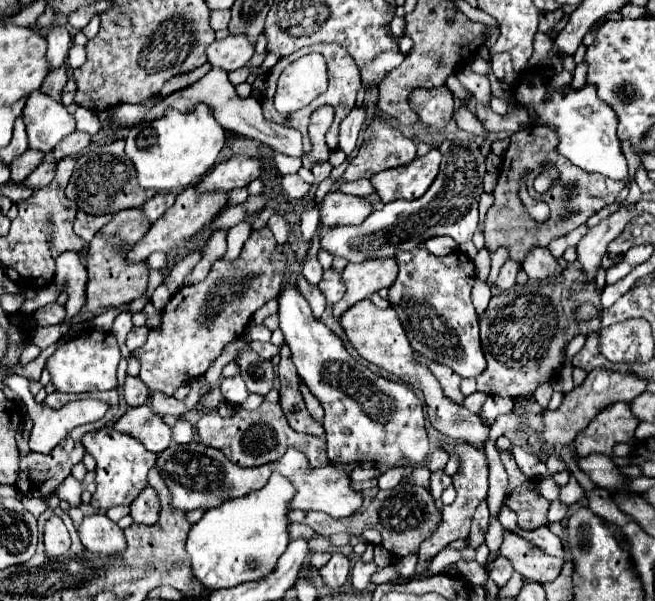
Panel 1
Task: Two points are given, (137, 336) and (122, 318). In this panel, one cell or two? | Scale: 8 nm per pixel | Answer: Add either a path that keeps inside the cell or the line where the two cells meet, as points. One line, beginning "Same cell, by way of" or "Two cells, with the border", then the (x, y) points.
Two cells, with the border (131, 352), (125, 341), (129, 331), (134, 326)

